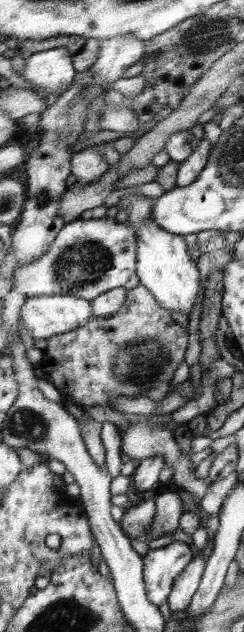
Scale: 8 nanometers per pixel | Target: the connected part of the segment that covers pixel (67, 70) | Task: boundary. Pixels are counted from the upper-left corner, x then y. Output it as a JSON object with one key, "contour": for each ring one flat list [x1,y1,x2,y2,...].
{"contour":[[66,48,27,54,25,63,26,67,20,75,38,87,36,93,48,102,48,107,54,103,55,96,60,97,67,91,78,73,71,51]]}

